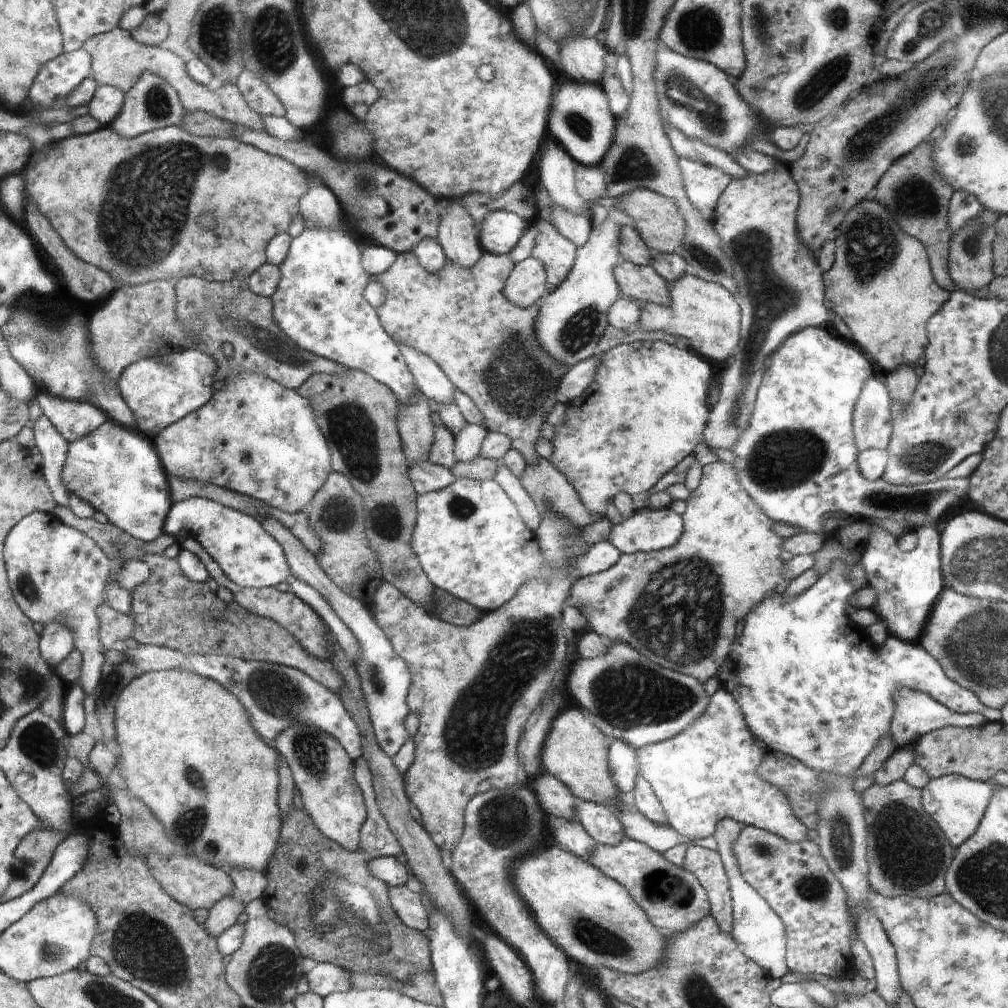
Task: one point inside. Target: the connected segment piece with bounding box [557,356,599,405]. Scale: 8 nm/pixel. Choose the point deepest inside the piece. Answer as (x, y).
(574, 381)

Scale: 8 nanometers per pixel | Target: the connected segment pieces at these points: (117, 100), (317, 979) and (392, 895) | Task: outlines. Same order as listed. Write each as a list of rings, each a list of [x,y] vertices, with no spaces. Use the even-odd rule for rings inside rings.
[[[100,85],[97,96],[89,104],[91,114],[103,126],[112,126],[125,109],[127,94],[114,85]]]
[[[318,962],[317,966],[306,973],[309,991],[322,998],[330,993],[349,991],[352,986],[350,972],[334,963]]]
[[[406,885],[389,887],[389,901],[392,903],[393,909],[400,916],[401,921],[407,927],[420,931],[421,933],[429,928],[429,922],[427,921],[428,913],[420,893],[411,891]]]

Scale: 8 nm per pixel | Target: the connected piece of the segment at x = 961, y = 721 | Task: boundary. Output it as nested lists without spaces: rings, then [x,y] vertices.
[[[908,692],[908,694],[902,694],[902,698],[898,698],[898,718],[894,718],[891,737],[896,748],[898,748],[914,745],[921,736],[942,727],[981,727],[986,723],[988,720],[982,715],[982,711],[978,713],[957,713],[947,709],[943,704],[933,701],[923,692]]]

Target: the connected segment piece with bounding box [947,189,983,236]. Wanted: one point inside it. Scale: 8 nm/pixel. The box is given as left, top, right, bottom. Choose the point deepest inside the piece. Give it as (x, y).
(963, 206)

